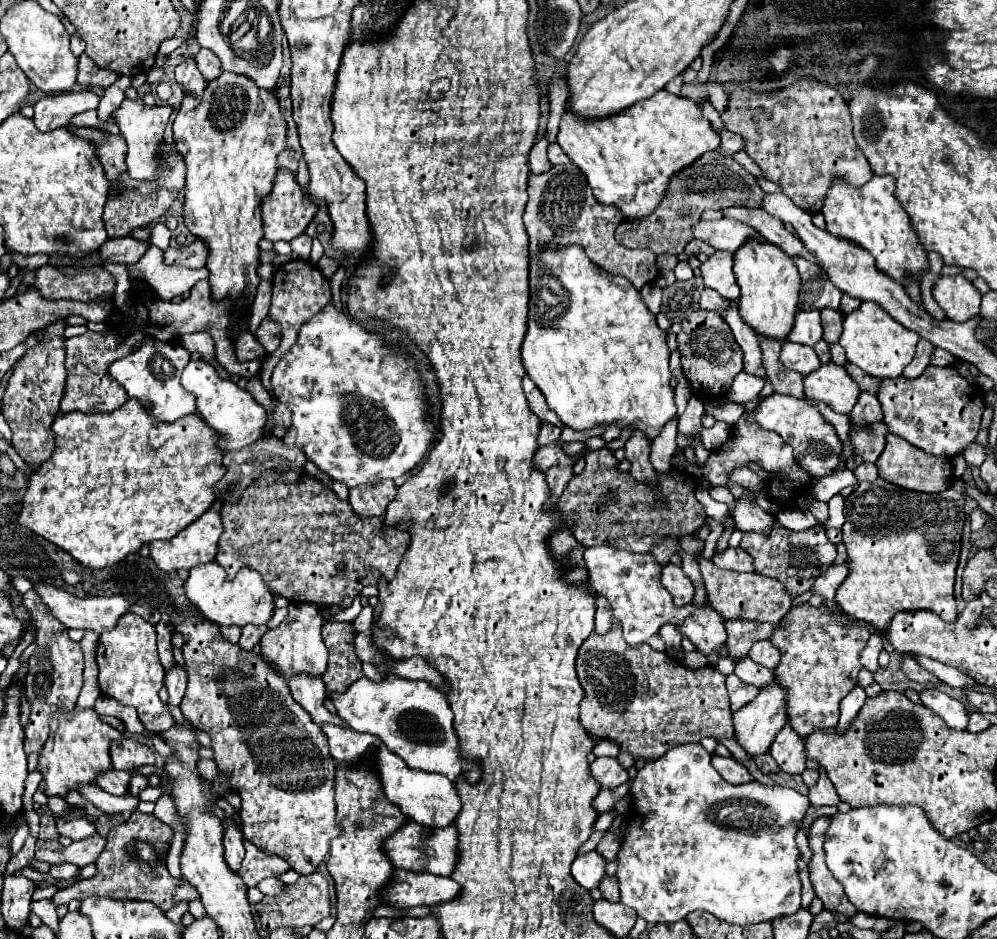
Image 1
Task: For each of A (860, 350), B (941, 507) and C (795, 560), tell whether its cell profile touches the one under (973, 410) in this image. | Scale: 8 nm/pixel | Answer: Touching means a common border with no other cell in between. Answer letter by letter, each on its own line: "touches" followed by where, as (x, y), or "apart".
A: touches (891, 378)
B: apart
C: apart

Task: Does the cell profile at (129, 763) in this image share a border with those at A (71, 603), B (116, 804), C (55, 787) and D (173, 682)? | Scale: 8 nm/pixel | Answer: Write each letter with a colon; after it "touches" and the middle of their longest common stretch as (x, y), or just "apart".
A: apart
B: apart
C: touches (110, 750)
D: apart

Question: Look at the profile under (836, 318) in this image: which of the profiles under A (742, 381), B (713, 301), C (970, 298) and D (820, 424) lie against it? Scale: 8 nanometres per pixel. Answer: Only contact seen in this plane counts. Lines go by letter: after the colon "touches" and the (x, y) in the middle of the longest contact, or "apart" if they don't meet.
A: apart
B: apart
C: apart
D: apart

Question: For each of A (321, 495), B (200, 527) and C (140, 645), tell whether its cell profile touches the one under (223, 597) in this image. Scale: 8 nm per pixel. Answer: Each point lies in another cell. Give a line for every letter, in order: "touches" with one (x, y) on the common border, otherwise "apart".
A: touches (244, 568)
B: touches (200, 564)
C: apart

